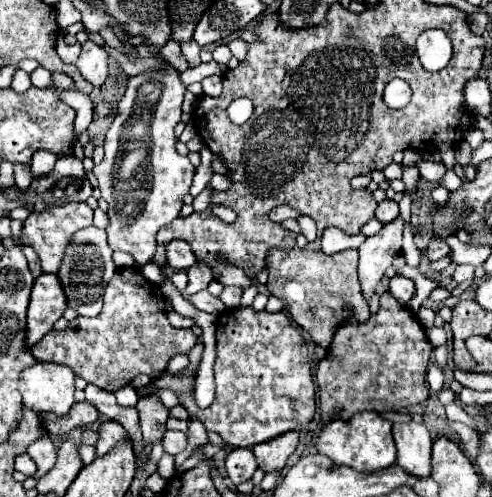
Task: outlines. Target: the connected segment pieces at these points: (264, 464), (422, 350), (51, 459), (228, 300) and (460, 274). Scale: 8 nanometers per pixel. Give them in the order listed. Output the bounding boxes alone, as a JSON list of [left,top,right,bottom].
[[253,432,299,472],[317,290,433,424],[27,432,57,479],[219,288,243,306],[453,264,475,284]]

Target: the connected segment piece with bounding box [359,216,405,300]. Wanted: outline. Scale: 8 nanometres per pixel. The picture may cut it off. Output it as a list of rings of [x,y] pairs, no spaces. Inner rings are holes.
[[[397,216],[393,222],[383,224],[381,232],[369,236],[359,246],[359,282],[367,300],[375,292],[385,270],[391,266],[393,258],[401,252],[403,224],[405,220]]]

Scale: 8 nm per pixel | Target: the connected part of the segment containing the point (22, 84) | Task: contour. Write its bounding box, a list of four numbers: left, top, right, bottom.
[11,70,29,92]

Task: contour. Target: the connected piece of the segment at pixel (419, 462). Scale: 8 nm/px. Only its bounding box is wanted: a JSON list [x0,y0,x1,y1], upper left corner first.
[393,424,433,478]

